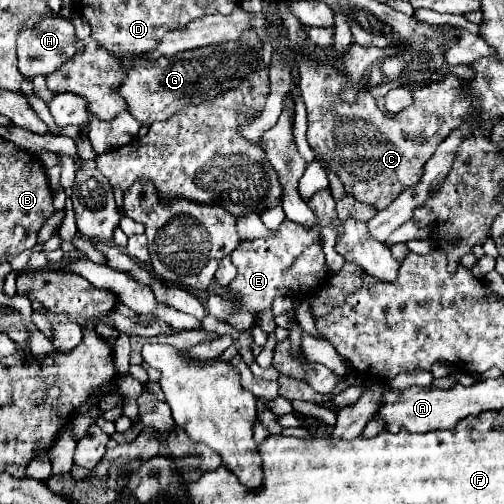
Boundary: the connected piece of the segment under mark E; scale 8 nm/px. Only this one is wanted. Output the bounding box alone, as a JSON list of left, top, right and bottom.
[229,220,327,314]

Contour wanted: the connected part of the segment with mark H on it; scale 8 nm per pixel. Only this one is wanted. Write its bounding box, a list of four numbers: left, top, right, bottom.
[17,16,77,78]

